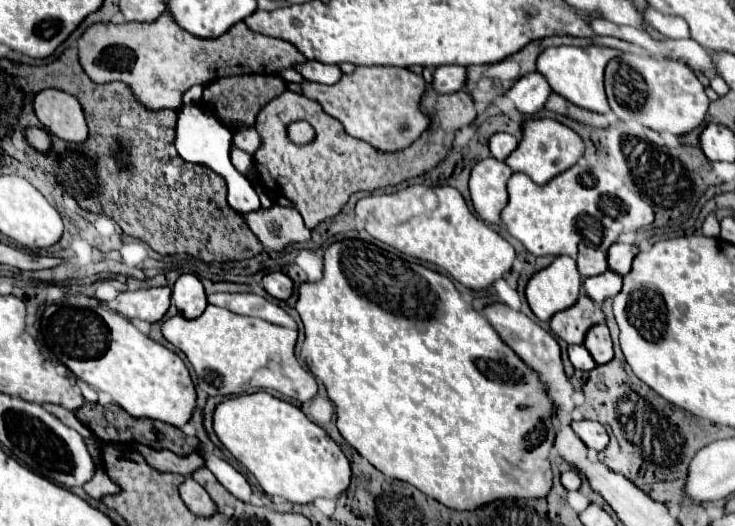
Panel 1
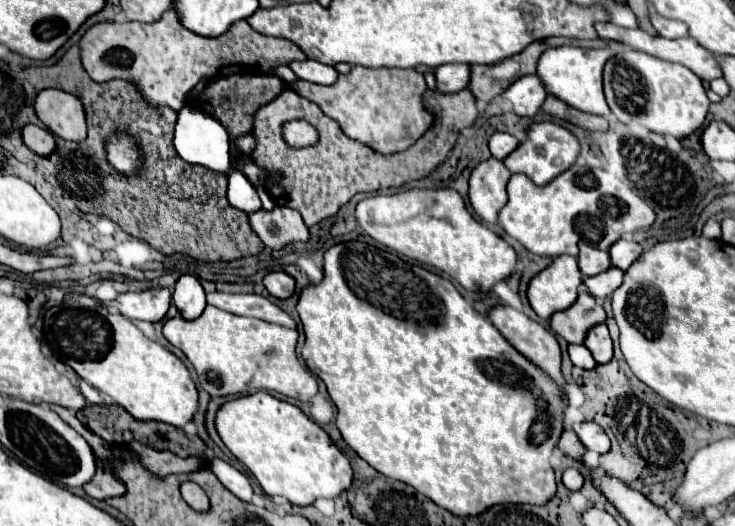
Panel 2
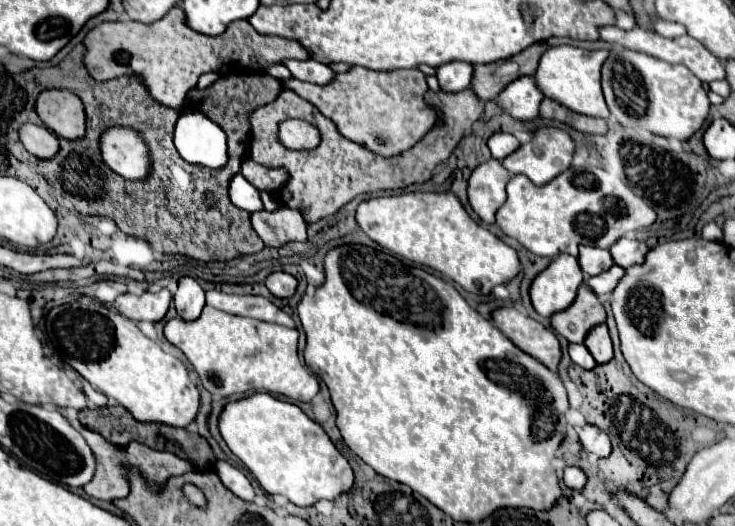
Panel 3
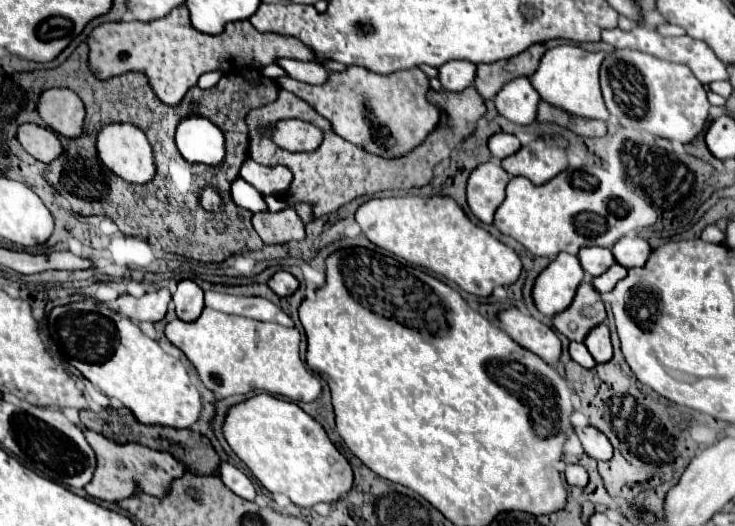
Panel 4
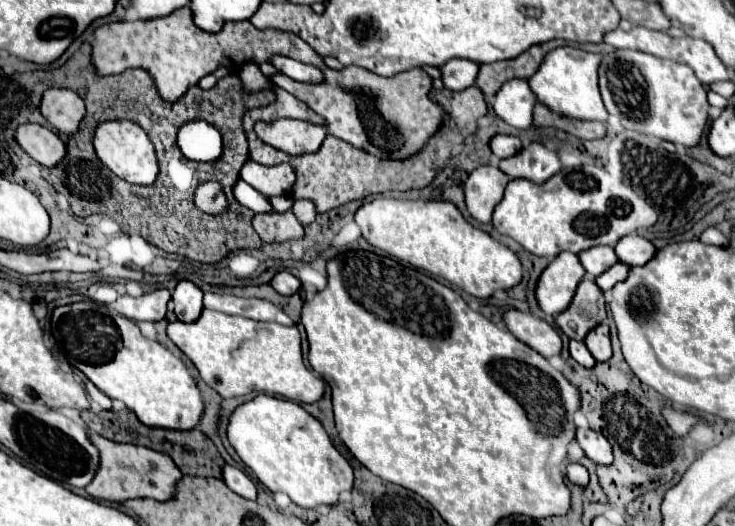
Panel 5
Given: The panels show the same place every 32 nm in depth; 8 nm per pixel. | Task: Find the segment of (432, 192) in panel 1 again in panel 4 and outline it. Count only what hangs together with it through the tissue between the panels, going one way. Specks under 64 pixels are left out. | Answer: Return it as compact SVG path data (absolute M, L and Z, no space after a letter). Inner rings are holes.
M450 196L372 198L356 210L356 222L370 242L416 266L434 270L476 296L490 296L496 286L518 280L522 264L518 254L476 226Z

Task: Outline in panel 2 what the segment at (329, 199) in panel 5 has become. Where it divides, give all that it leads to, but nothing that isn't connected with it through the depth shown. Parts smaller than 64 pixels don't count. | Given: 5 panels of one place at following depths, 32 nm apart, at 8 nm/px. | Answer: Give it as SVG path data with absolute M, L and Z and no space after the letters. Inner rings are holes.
M286 88L272 102L262 106L254 116L254 134L260 130L260 140L252 152L252 162L256 162L266 174L266 190L278 206L296 208L304 224L312 228L324 218L334 216L340 206L344 206L356 192L374 192L380 188L402 186L410 180L424 178L440 162L448 158L448 152L454 148L456 136L462 128L468 128L478 118L476 100L468 90L454 94L440 94L428 90L424 94L424 106L434 114L434 124L424 132L424 136L404 152L396 154L378 154L370 146L350 140L340 124L328 118L320 108L302 98L296 91ZM291 120L306 120L318 130L318 142L308 148L288 146L282 136L282 124ZM260 148L260 150L258 150Z

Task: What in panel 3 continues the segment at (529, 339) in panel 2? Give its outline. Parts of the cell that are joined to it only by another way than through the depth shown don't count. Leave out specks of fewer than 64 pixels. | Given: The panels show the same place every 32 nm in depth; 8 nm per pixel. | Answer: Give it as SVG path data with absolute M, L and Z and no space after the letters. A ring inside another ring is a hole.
M512 306L494 310L492 320L494 320L496 328L500 332L504 332L504 336L508 336L508 340L512 340L512 344L516 344L528 356L536 358L550 372L558 374L560 344L550 328L544 328L540 322L518 312Z

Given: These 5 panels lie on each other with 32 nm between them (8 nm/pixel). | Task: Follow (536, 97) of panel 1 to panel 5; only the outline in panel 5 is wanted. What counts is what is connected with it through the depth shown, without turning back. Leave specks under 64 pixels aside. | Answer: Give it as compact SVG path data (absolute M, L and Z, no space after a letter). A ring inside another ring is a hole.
M516 78L504 84L494 96L494 112L498 118L506 120L514 128L528 128L532 124L536 94L532 92L528 80Z

